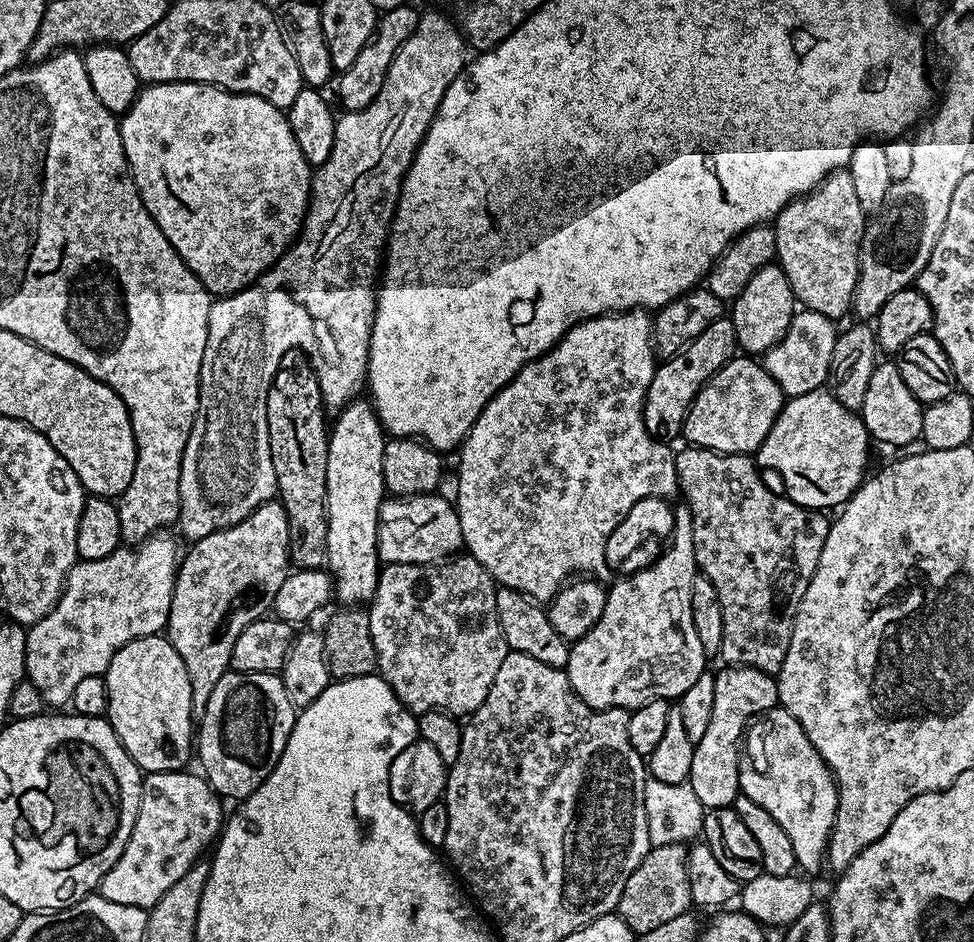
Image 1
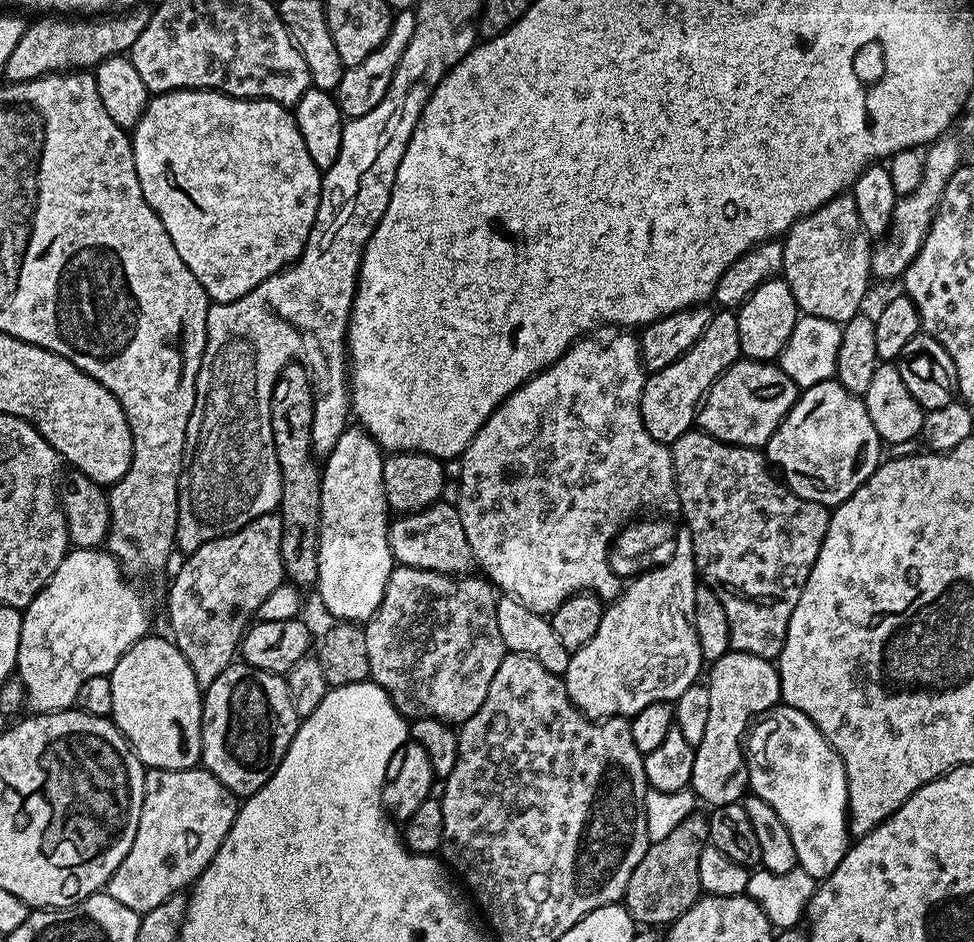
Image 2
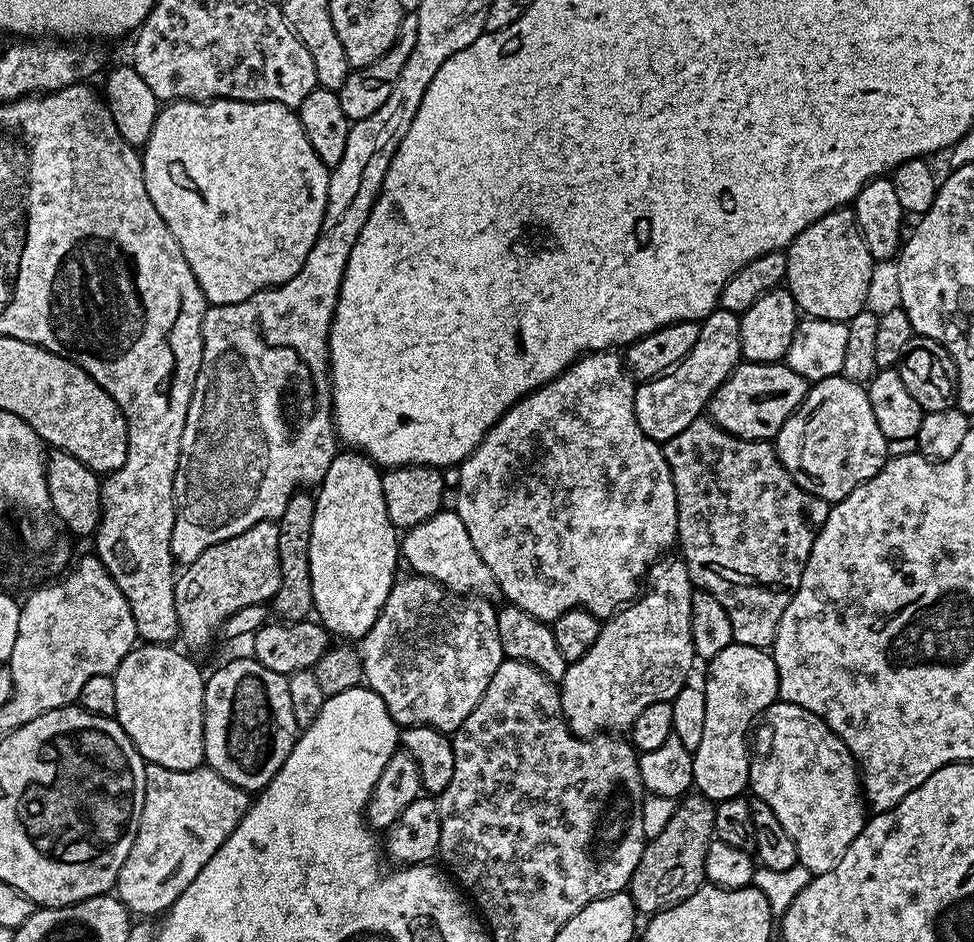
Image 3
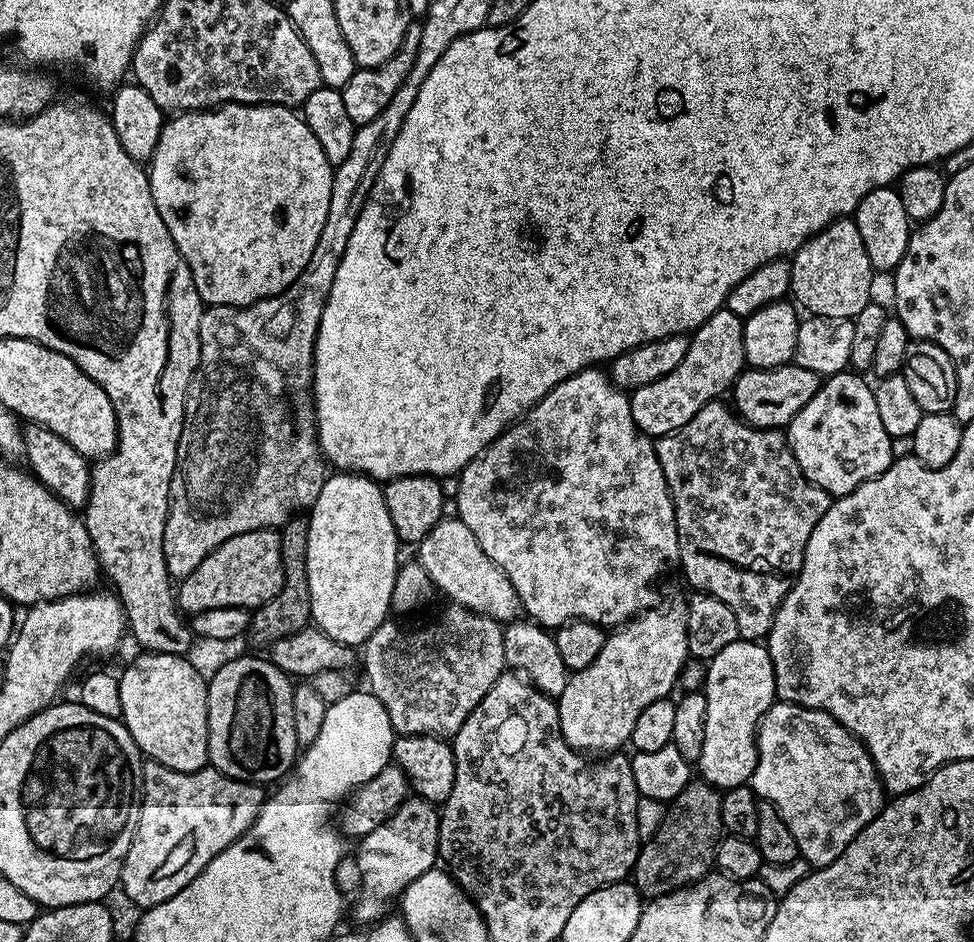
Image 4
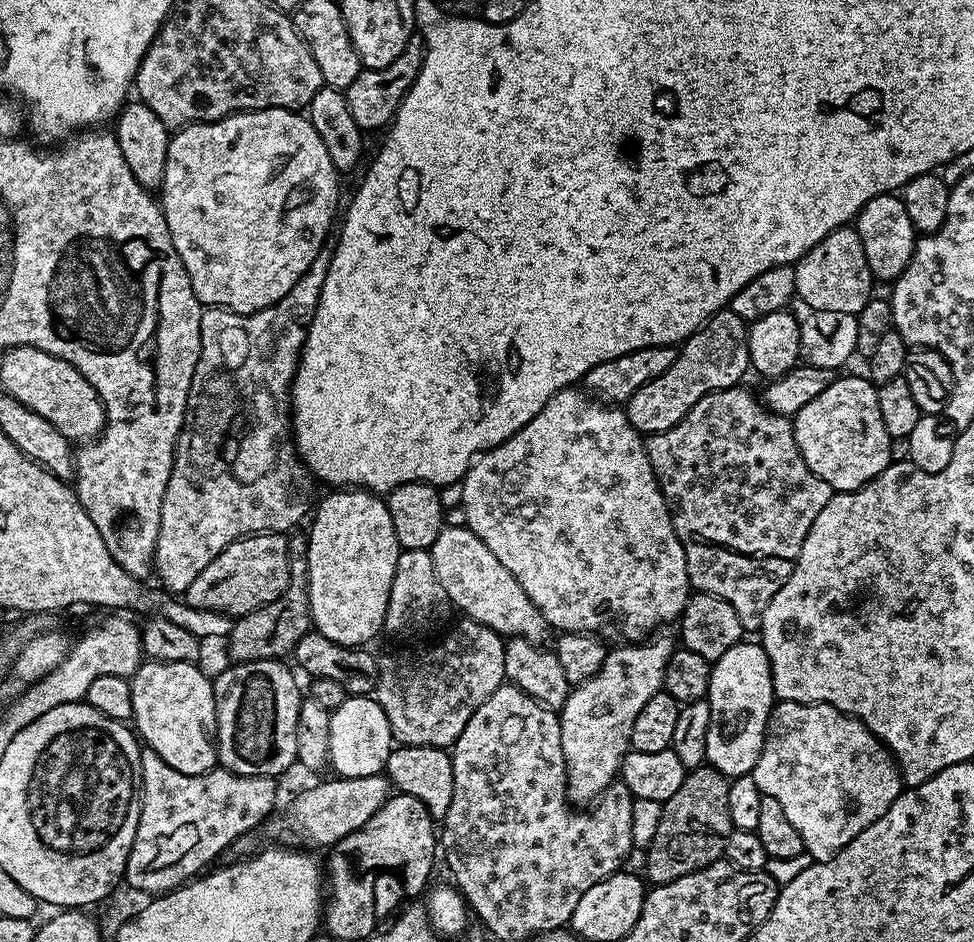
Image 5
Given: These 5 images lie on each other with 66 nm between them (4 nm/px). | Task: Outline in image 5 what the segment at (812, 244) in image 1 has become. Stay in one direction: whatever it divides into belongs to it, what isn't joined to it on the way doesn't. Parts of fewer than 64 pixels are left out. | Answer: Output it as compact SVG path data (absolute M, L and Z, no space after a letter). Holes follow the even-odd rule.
M845 226L826 234L822 242L806 252L801 260L795 261L796 296L805 304L805 309L821 312L822 310L838 310L842 314L855 316L866 306L868 300L873 299L872 284L874 277L870 266L866 262L866 250L862 246L862 238L856 233L855 227Z

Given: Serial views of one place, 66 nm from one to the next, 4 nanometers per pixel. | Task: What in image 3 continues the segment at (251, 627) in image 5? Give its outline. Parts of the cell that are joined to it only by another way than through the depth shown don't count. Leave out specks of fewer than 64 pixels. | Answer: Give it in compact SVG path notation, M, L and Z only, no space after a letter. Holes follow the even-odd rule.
M308 490L294 492L286 510L278 521L278 558L280 559L280 589L274 597L274 612L281 621L307 621L313 615L312 583L310 582L310 530L314 530L313 493Z

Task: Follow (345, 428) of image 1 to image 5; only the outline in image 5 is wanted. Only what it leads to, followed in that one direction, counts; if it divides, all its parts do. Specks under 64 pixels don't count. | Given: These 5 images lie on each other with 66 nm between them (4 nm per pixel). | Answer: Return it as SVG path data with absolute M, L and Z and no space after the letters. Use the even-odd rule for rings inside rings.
M359 488L329 491L324 501L317 503L311 517L312 529L306 532L306 559L308 561L308 605L312 611L311 623L330 642L347 648L367 645L381 634L390 601L391 583L401 554L401 546L390 522L387 503L377 493Z

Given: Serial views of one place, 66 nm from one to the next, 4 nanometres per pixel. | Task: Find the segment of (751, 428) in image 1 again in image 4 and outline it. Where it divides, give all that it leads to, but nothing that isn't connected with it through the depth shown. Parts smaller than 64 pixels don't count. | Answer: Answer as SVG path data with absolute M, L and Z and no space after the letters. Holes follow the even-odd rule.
M795 362L783 364L777 368L748 368L741 372L736 383L730 389L731 403L741 420L755 428L783 429L818 394L822 377L814 370L806 370Z

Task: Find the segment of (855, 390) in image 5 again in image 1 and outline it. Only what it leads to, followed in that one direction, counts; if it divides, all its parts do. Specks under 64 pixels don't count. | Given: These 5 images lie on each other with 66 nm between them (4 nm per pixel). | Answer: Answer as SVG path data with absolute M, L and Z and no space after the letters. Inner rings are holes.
M822 387L810 390L810 394L785 399L783 410L778 414L774 426L770 426L770 434L766 434L762 446L754 454L754 459L761 469L769 468L780 475L780 480L784 483L783 495L798 506L836 510L855 494L856 489L866 479L869 471L868 444L870 445L870 437L864 421L853 409L842 406L842 402L834 398L832 391Z

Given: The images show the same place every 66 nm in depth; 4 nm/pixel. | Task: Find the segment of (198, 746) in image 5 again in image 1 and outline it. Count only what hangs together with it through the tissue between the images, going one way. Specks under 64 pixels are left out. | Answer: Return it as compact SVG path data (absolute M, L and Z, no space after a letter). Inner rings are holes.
M163 635L139 636L126 642L114 654L106 673L108 682L108 710L106 719L118 734L130 758L140 767L141 773L178 772L194 756L194 717L190 698L190 674L178 658L178 650Z

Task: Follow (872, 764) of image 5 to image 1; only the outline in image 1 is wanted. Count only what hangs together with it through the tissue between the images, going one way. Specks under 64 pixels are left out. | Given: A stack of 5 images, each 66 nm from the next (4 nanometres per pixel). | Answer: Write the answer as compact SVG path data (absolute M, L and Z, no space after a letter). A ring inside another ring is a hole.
M771 708L747 729L746 747L740 757L740 790L746 798L750 798L750 802L758 802L758 806L767 810L774 817L774 822L786 830L790 843L794 846L796 867L801 873L810 874L808 872L816 872L820 867L825 867L828 839L832 836L838 806L836 780L802 726L785 708Z

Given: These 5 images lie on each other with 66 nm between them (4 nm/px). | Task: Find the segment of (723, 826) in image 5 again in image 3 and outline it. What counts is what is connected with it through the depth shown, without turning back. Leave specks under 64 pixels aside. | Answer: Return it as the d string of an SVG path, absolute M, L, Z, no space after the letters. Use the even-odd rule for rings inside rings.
M699 794L685 795L677 803L670 822L666 822L666 830L662 830L658 838L645 843L642 858L638 858L638 866L634 866L632 881L626 889L632 895L637 913L655 914L673 908L678 902L690 898L690 894L705 883L706 850L710 850L714 839L715 813L713 801Z

